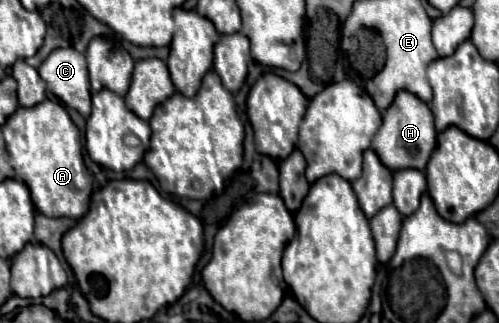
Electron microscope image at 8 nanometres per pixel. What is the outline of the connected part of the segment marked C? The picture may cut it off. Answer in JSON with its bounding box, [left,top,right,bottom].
[38,48,90,118]

